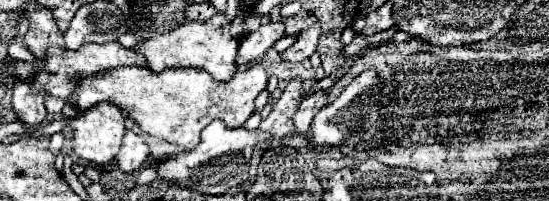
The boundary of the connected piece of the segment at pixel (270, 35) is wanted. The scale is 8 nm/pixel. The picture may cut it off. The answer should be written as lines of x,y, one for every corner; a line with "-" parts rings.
267,22
259,26
255,32
247,34
239,42
237,52
237,66
247,66
251,60
267,52
279,38
281,38
281,22

